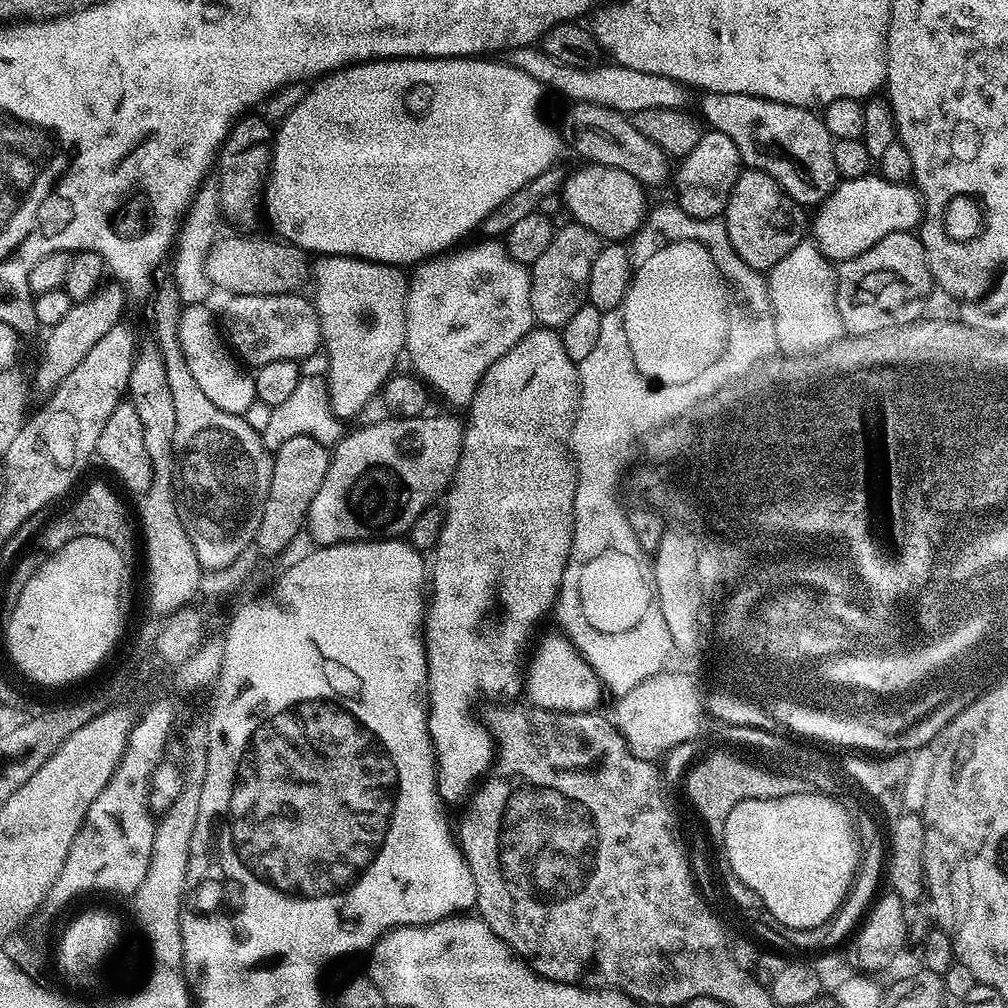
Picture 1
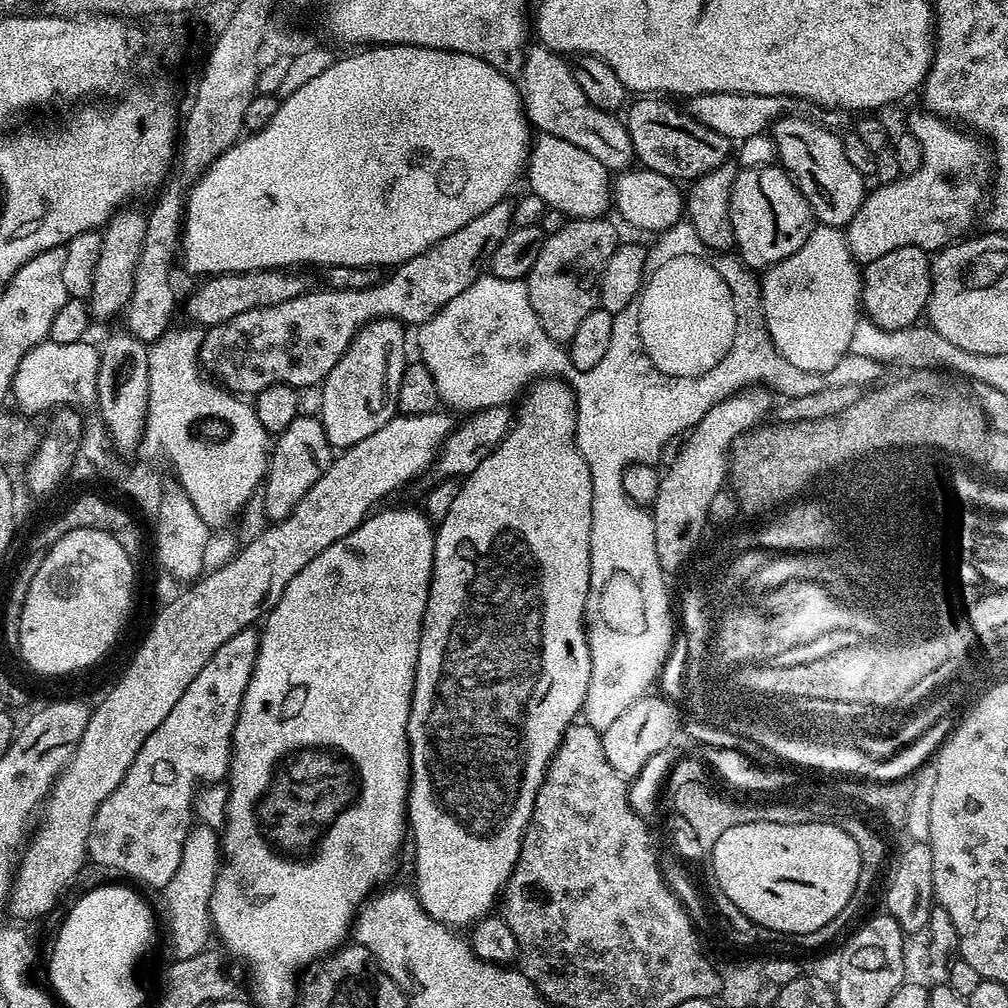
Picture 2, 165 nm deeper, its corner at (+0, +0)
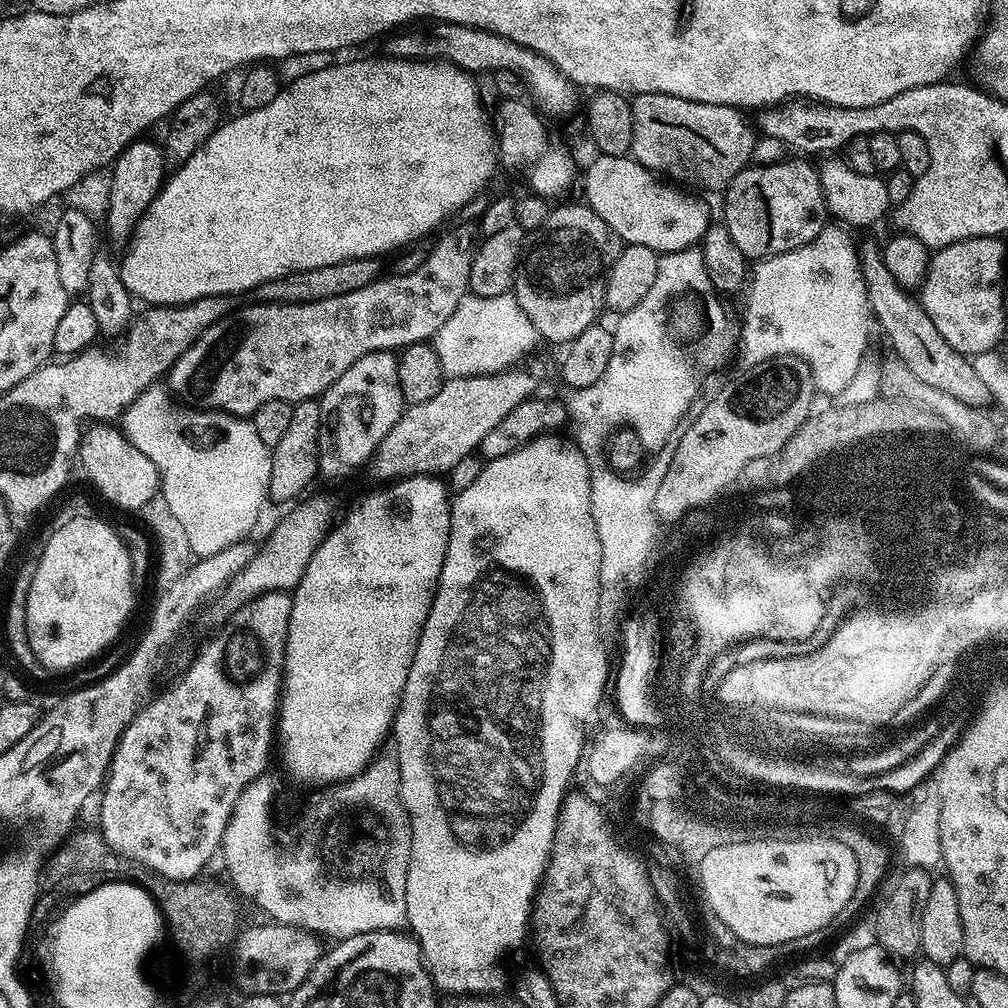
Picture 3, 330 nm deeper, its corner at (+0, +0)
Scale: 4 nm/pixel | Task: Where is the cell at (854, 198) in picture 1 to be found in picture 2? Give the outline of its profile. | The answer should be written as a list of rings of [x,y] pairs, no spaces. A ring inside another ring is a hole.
[[[916,110],[916,120],[924,120],[924,132],[928,132],[928,164],[922,162],[914,182],[895,185],[896,204],[866,202],[846,226],[852,256],[861,265],[906,246],[922,248],[929,254],[947,248],[969,231],[976,211],[978,216],[985,203],[994,172],[989,149],[971,131],[927,110]]]

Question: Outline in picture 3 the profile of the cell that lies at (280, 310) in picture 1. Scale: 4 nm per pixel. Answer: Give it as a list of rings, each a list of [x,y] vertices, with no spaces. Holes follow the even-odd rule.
[[[456,228],[442,237],[433,247],[422,266],[412,274],[395,276],[385,274],[380,279],[362,286],[362,290],[353,290],[351,294],[342,294],[326,298],[322,302],[305,304],[269,304],[251,302],[245,308],[229,311],[221,320],[215,320],[211,326],[197,338],[178,358],[171,370],[170,388],[181,396],[181,401],[192,399],[197,409],[214,412],[228,412],[231,416],[250,418],[262,406],[262,402],[271,400],[314,400],[323,396],[324,391],[358,358],[366,358],[375,352],[403,350],[412,344],[431,341],[436,332],[458,310],[458,302],[469,295],[470,253],[474,248],[472,232],[468,228]]]

